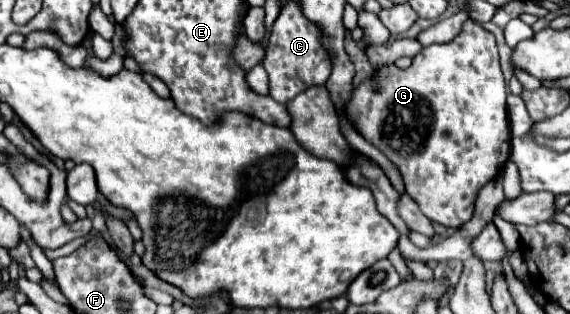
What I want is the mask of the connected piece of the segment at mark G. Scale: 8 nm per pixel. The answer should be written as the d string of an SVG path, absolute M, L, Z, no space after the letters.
M468 19L456 39L424 47L408 69L398 69L396 65L380 67L374 75L354 87L350 117L354 117L354 129L398 167L406 193L414 197L420 211L430 221L458 229L472 217L478 191L502 173L502 167L510 157L506 83L494 35Z

